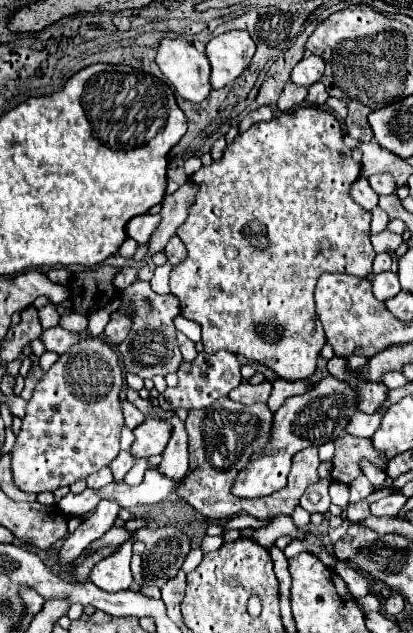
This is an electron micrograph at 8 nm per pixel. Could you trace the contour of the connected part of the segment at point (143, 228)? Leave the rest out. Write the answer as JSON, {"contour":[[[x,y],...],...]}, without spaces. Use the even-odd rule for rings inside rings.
{"contour":[[[141,214],[141,216],[135,216],[127,224],[127,234],[131,238],[135,238],[139,244],[143,244],[153,236],[157,226],[159,226],[159,214],[155,214],[155,216],[153,214]]]}

